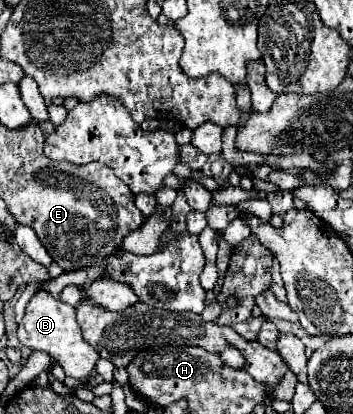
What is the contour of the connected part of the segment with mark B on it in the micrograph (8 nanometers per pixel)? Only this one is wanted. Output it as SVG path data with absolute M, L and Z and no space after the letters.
M38 291L30 299L26 307L26 315L18 325L18 341L32 351L48 353L52 361L56 361L64 369L66 377L74 377L74 379L86 379L98 361L96 349L90 349L90 345L86 345L86 341L82 339L82 331L76 323L74 307L68 303L56 301L46 291Z

